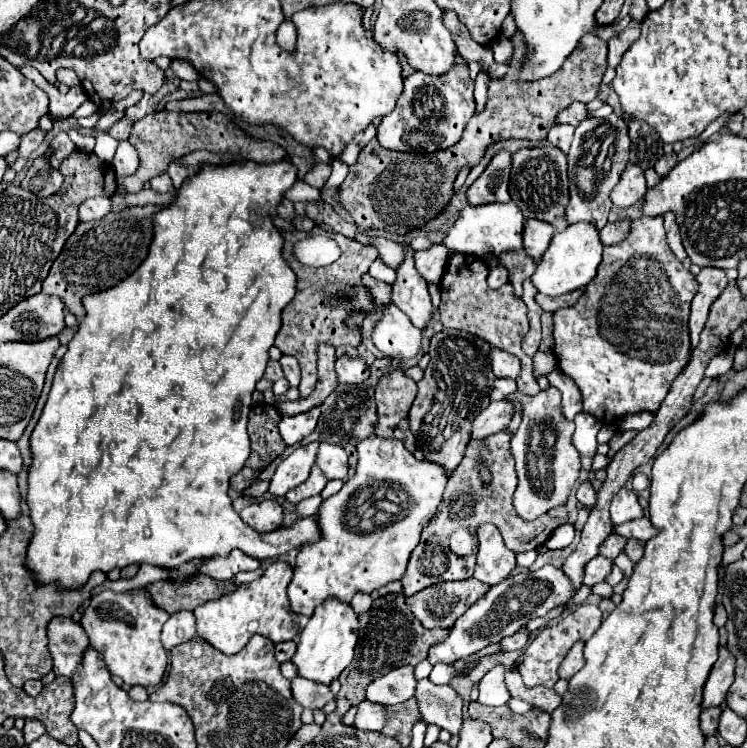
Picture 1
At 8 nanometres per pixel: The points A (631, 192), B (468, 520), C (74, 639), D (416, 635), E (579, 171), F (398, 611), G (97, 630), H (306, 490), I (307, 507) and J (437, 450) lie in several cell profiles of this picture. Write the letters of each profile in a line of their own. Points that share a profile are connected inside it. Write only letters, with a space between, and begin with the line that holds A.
A
B
C
D F
E
G
H
I
J

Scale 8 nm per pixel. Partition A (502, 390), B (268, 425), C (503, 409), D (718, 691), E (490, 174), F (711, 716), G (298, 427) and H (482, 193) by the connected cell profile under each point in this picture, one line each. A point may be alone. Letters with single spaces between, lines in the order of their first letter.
A
B
C
D
E H
F
G

